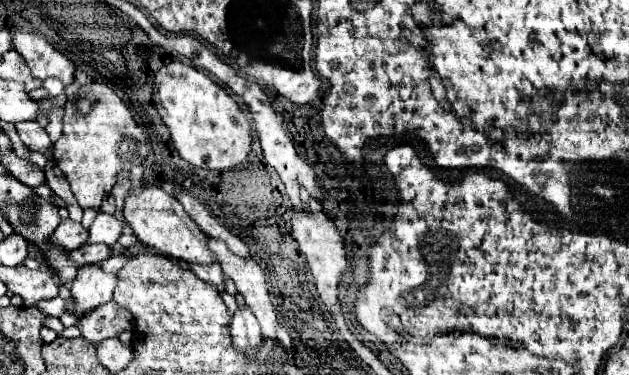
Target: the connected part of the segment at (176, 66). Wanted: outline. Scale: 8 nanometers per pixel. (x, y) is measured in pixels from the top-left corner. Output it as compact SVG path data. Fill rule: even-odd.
M172 61L164 65L156 77L154 105L168 125L172 143L180 157L194 167L225 172L242 165L252 151L252 131L246 113L232 99L232 95L212 81L200 69Z

